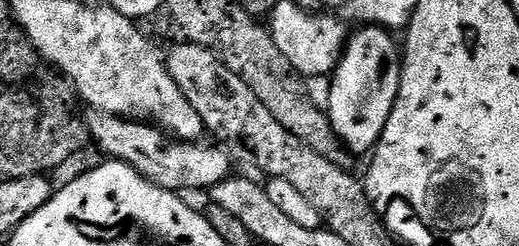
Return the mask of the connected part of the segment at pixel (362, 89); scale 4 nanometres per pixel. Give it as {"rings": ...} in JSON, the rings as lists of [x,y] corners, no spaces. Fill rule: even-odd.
{"rings":[[[364,26],[344,43],[340,60],[331,75],[332,91],[326,101],[326,113],[332,121],[334,132],[353,155],[367,155],[376,149],[386,120],[396,103],[400,87],[402,54],[391,33],[379,26]]]}

